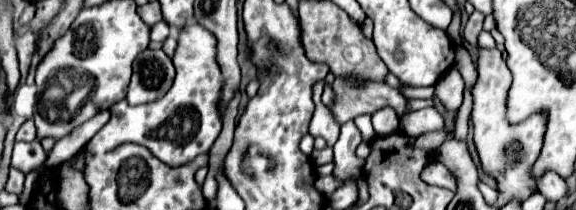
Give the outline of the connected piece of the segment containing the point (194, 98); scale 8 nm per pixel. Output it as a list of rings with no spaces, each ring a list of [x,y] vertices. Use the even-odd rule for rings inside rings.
[[[191,22],[179,32],[179,46],[173,56],[173,66],[177,76],[171,90],[163,98],[139,106],[129,106],[127,100],[121,100],[111,106],[111,120],[87,144],[87,154],[83,154],[77,162],[79,170],[83,170],[83,162],[89,154],[109,152],[123,142],[135,142],[149,148],[161,162],[171,168],[189,164],[199,154],[211,150],[221,132],[217,104],[223,82],[219,64],[215,60],[215,36],[211,36],[211,32],[207,32],[197,22]],[[165,126],[169,132],[163,132]]]

